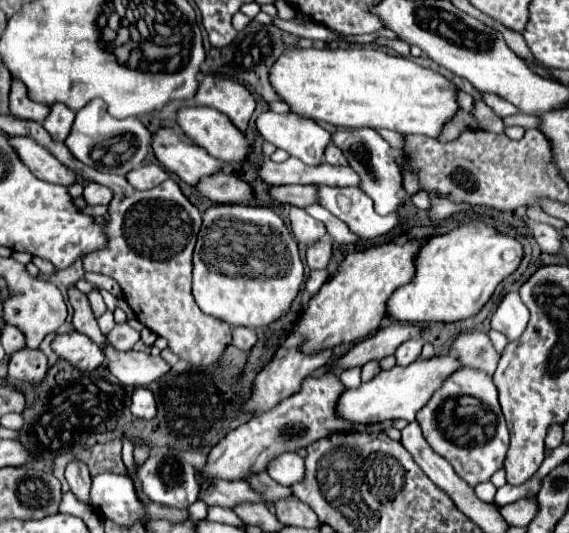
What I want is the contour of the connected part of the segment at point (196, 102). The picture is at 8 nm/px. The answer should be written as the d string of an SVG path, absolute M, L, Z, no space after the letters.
M205 74L195 98L185 102L185 106L215 108L229 116L231 122L245 132L255 110L255 100L247 86L241 86L241 82L233 82L231 78L217 78L217 74Z

